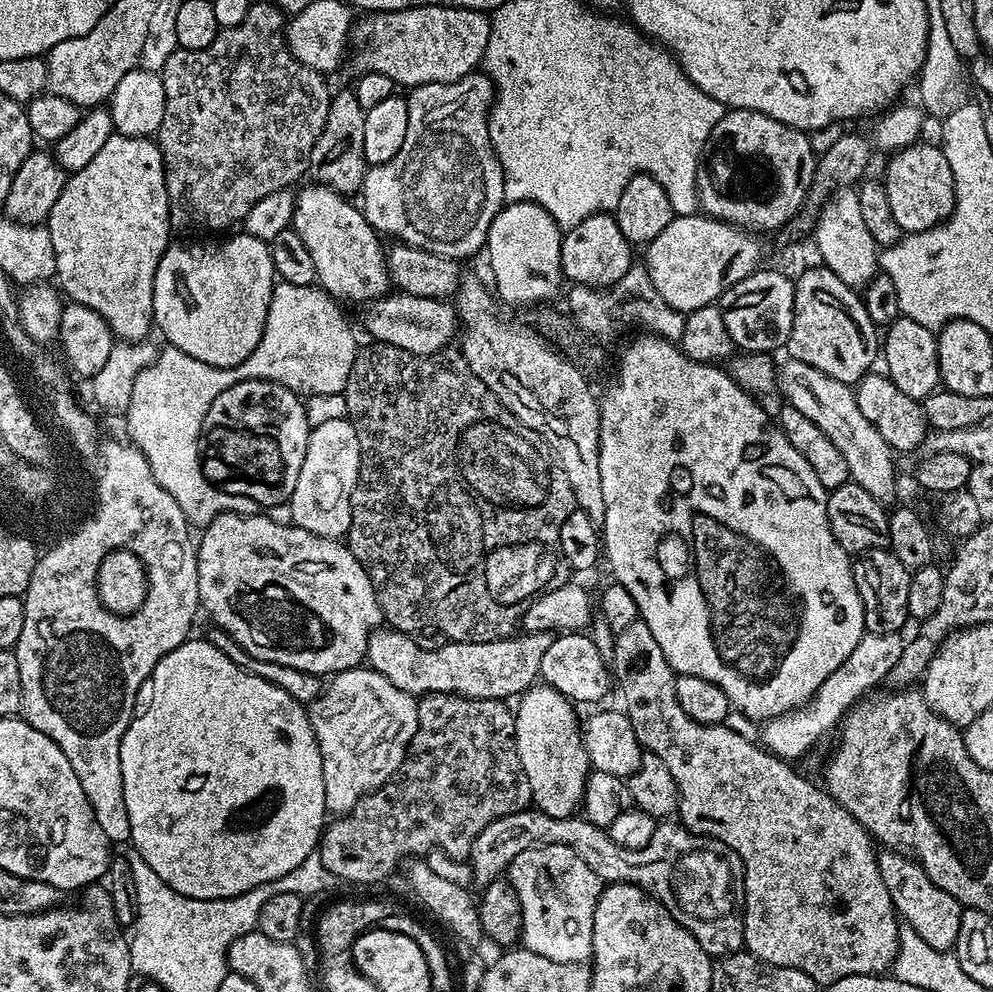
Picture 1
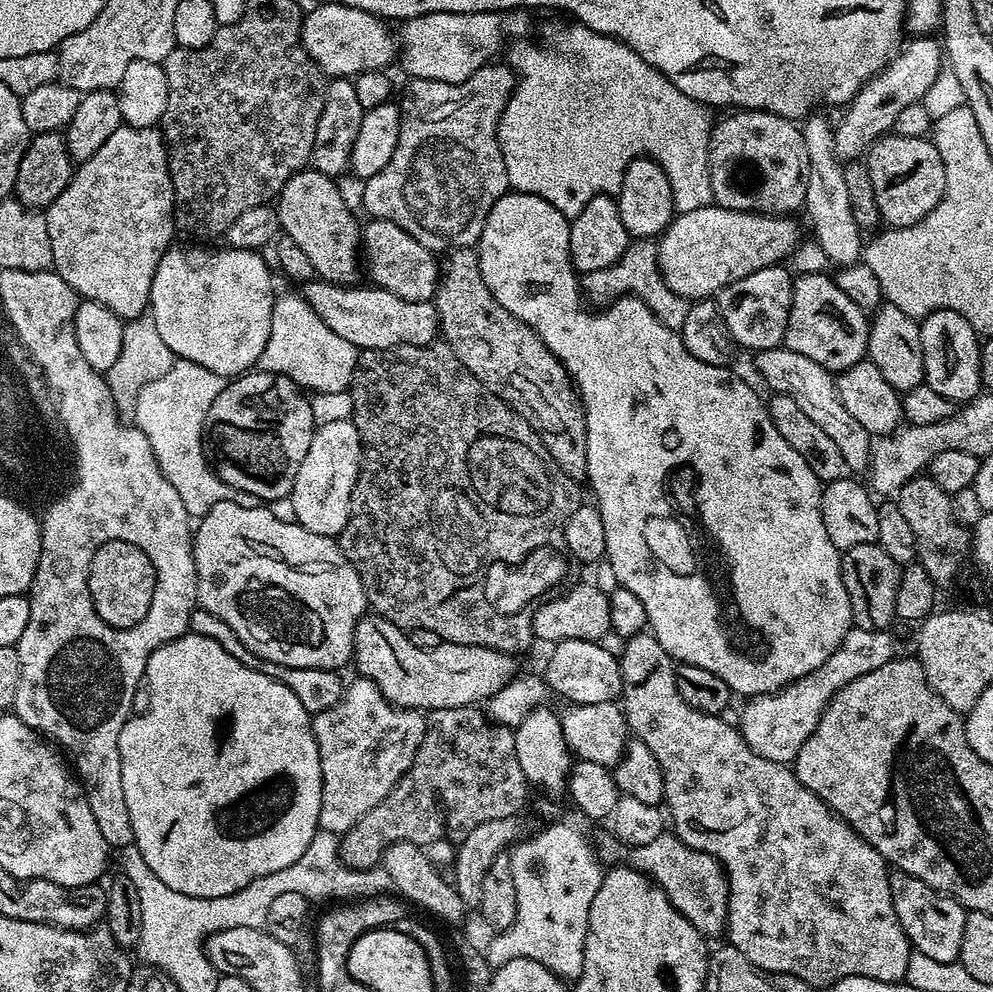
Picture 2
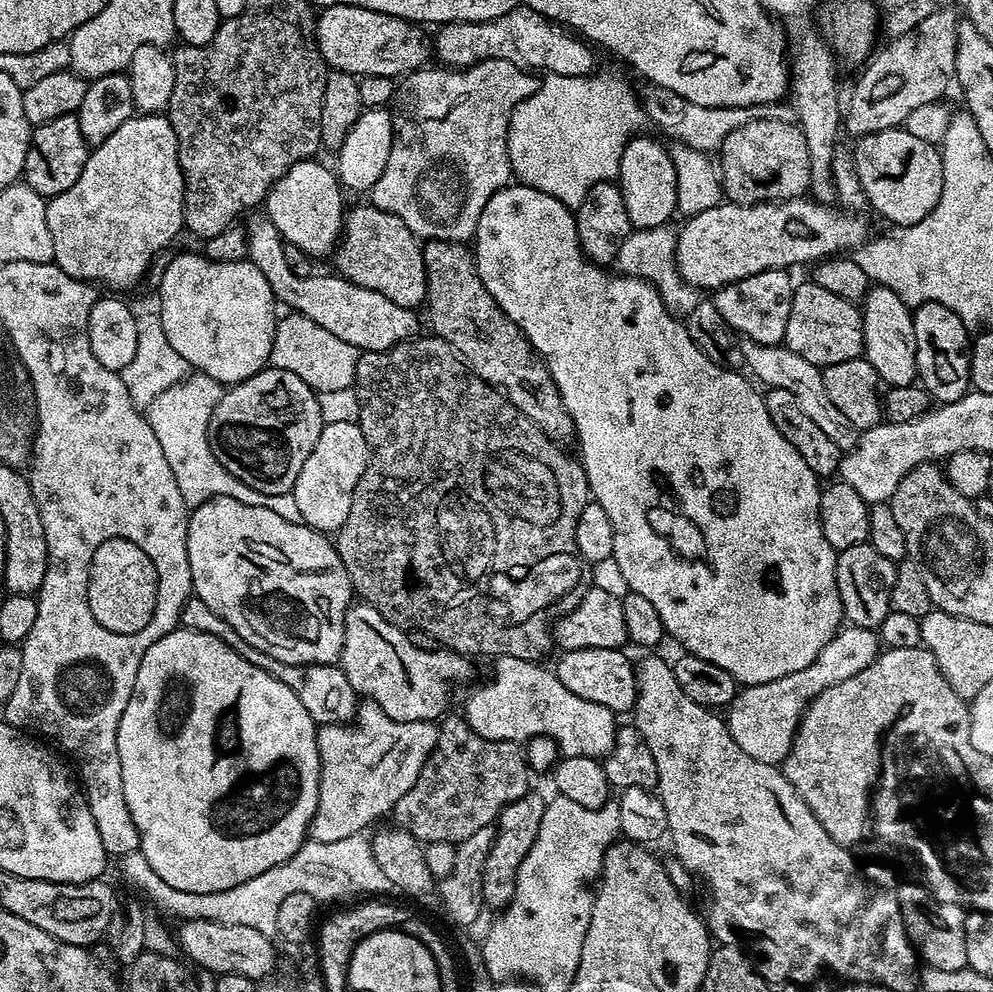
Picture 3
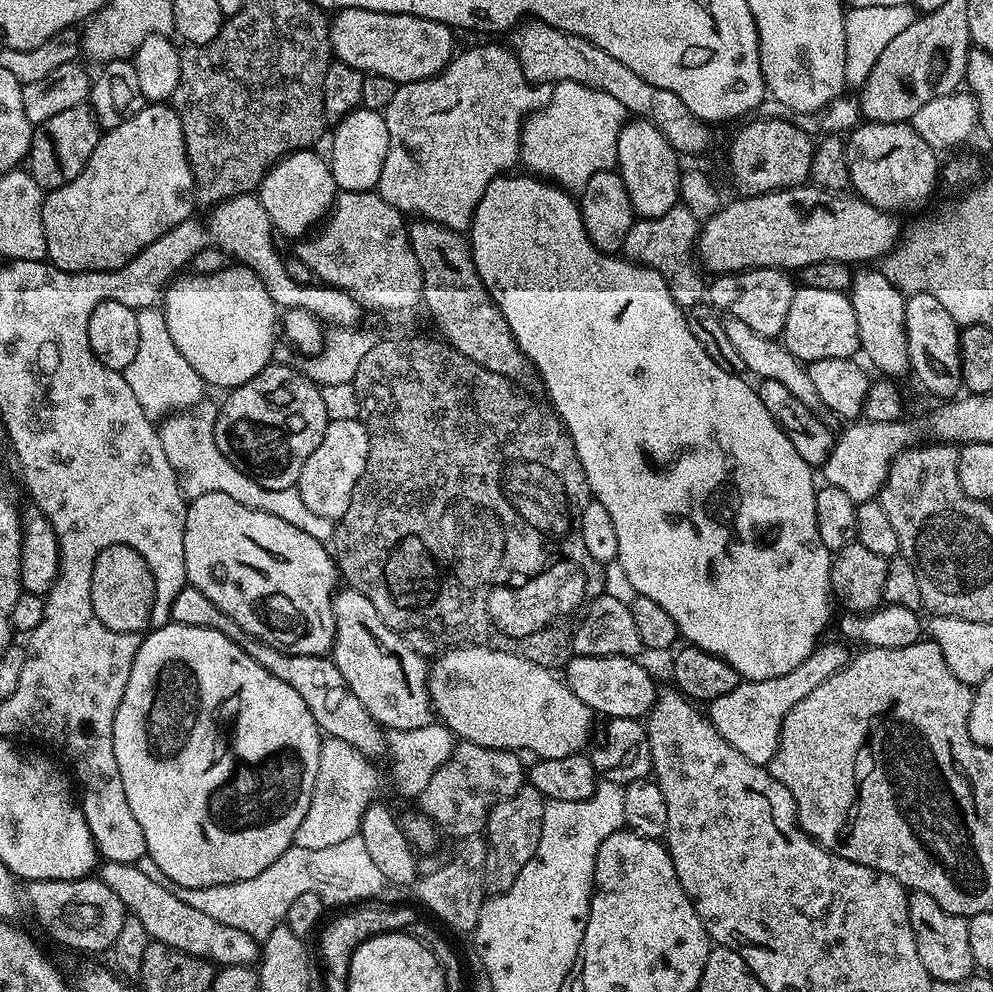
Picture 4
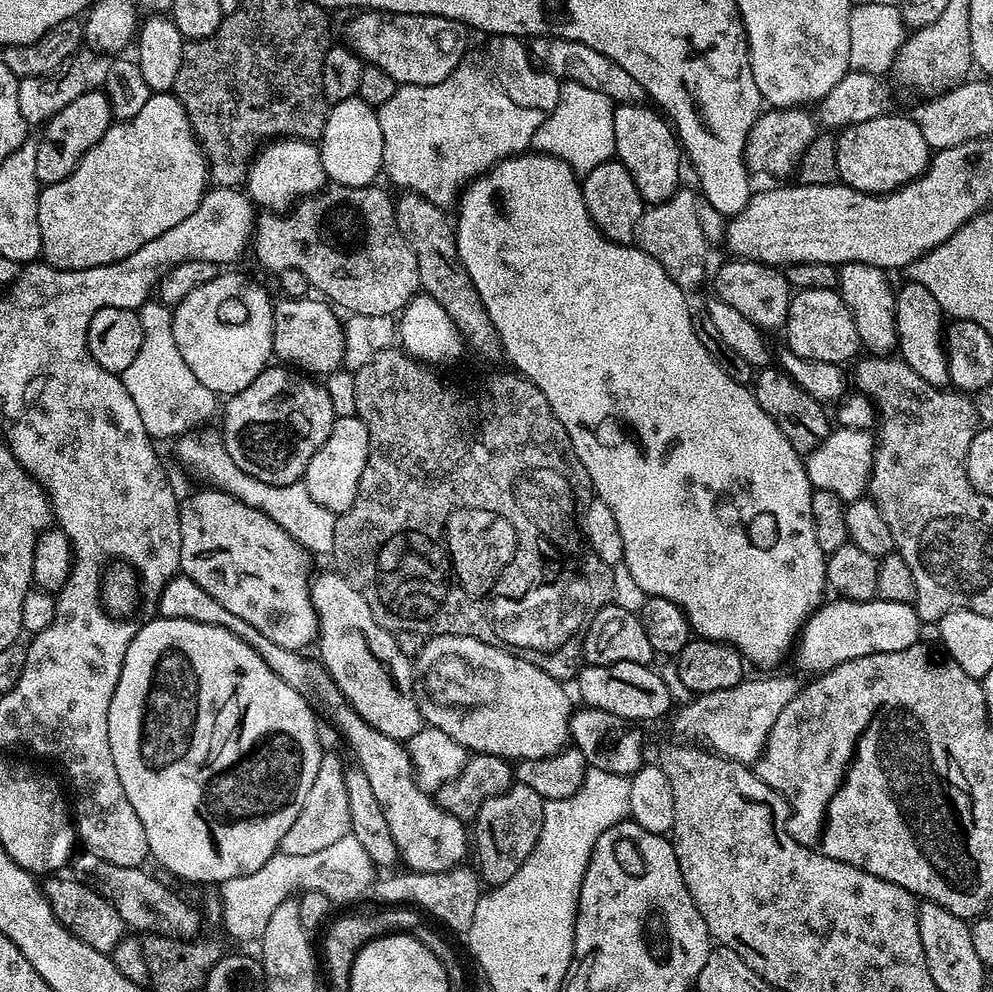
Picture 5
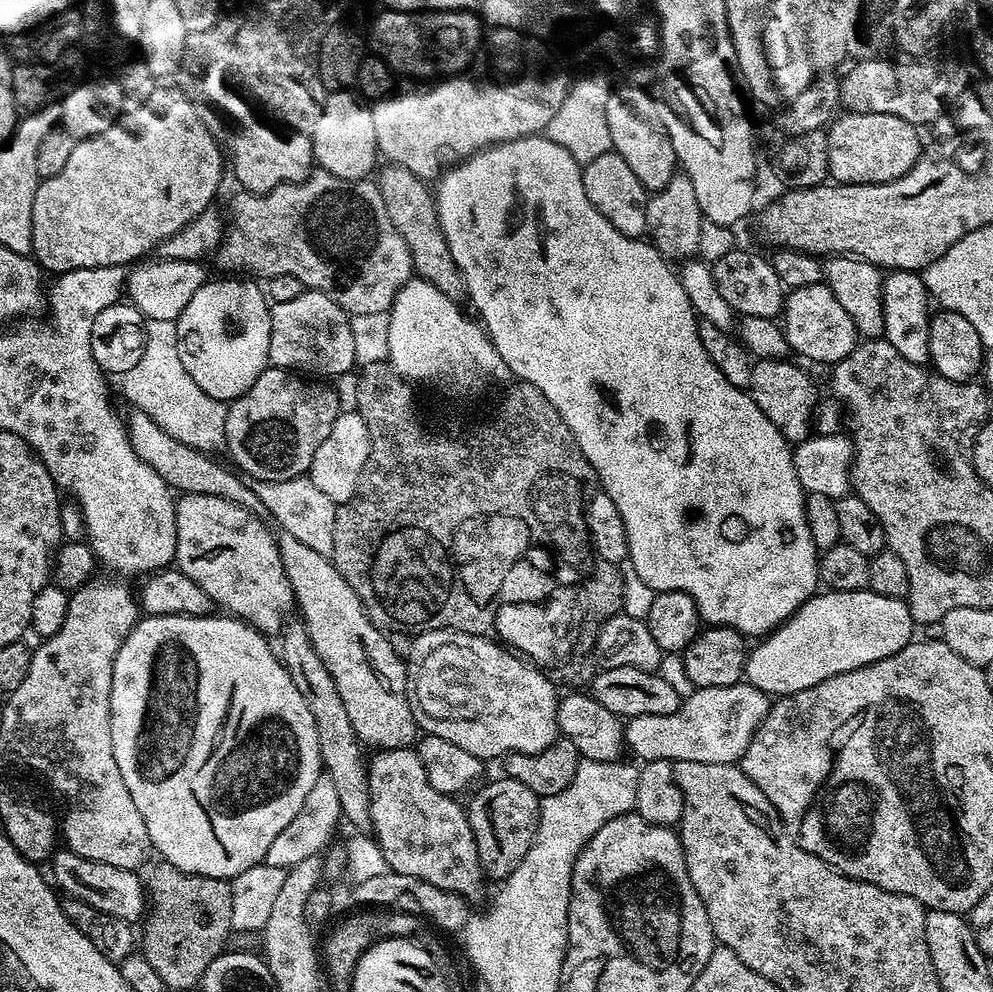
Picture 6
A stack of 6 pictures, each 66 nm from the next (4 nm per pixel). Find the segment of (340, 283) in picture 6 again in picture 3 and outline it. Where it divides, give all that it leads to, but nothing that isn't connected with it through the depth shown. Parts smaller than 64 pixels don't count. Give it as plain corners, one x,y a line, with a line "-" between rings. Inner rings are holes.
371,202
349,207
344,217
344,231
334,249
335,271
350,282
378,294
386,294
390,302
416,310
428,299
426,266
421,241
398,218
386,210
378,210

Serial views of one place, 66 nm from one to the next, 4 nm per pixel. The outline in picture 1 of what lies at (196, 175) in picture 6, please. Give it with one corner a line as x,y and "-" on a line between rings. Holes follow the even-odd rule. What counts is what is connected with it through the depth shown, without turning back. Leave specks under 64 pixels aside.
113,134
106,142
106,146
102,146
102,150
98,150
98,154
94,154
94,158
90,158
88,165
82,166
82,170
71,173
65,179
64,189
62,190
62,194
58,194
58,202
54,202
54,210
50,210
46,227
50,234
50,242
54,242
54,254
56,255
55,279
57,281
60,280
60,284
58,283
59,291
71,303
90,306
90,310
97,312
108,323
113,337
117,341
143,341
147,337
144,335
150,330
153,331
154,328
152,318
152,307
154,306
154,274
158,270
158,262
162,262
162,254
169,246
170,237
168,237
168,232
171,233
173,231
172,223
168,217
166,178
164,177
164,163
162,162
159,143
155,139
147,136
122,136

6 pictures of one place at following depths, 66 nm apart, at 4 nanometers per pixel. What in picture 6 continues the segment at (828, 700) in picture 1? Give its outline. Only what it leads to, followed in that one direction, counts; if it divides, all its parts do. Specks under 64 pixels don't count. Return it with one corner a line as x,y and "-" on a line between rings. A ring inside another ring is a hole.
752,684
697,688
674,714
642,714
624,726
624,743
640,762
666,760
699,764
736,764
766,718
770,697

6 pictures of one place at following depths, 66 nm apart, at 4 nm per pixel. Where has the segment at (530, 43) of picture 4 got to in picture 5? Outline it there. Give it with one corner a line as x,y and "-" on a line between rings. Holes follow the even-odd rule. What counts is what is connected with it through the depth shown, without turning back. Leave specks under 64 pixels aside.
537,36
531,41
530,55
543,71
555,76
561,82
581,84
586,90
598,90
598,94
606,94
606,98
616,104
638,104
645,99
642,86
618,62
610,62
606,54
598,54
598,50
590,50
582,42
574,42
557,36

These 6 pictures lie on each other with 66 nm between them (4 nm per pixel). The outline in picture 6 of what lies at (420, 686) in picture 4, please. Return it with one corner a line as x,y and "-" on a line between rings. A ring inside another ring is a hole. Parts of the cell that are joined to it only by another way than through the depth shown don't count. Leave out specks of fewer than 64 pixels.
277,531
275,537
298,612
304,615
304,629
314,642
318,658
322,658
322,666
330,670
330,678
338,686
350,726
354,726
361,745
372,750
409,747
417,739
418,729
408,701
405,661
394,652
385,633
372,623
358,594
329,557
310,550
306,542
298,542
289,532

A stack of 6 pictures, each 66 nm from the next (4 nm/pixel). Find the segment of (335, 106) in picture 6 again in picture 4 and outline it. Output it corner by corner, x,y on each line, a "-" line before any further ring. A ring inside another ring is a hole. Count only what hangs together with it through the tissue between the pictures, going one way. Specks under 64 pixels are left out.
361,106
344,116
335,128
328,161
337,189
346,192
366,192
375,189
381,178
386,154
389,152
389,135
383,113

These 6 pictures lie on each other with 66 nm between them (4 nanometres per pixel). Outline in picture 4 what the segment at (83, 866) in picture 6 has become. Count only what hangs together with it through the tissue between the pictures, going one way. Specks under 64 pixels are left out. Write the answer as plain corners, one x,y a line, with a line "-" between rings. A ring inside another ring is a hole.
101,863
98,879
110,886
114,894
118,894
127,915
138,918
138,922
146,926
149,941
182,950
203,960
211,960
216,966
252,966
257,963
258,941
246,934
246,930
226,926
218,922
218,918
210,918
210,914
202,914
202,910
186,906
186,902
175,896
167,883
159,884
146,878
146,874
142,874
142,870
138,870
135,864

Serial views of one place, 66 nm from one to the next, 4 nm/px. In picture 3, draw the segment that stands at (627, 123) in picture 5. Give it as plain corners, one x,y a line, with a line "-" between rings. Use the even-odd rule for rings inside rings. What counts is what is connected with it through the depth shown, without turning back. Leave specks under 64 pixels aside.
637,134
628,141
626,150
622,150
622,158
620,159
620,175
618,177
618,183
620,186
620,193
622,194
622,202
626,206
626,218
630,218
633,229
637,228
653,228
654,226
662,226
663,224
669,223
673,218
672,215
677,215
678,209
676,203
678,202
678,174
676,173
676,167
672,161
672,153
666,147
663,148
656,140
651,140
650,137
644,136
645,134

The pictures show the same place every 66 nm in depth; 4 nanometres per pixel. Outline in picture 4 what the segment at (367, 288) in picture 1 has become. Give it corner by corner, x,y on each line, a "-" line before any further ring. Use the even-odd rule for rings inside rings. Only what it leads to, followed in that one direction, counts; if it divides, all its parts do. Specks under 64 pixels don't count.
305,150
281,158
262,178
258,195
262,206
266,206
266,214
270,214
273,229
281,237
303,238
331,213
337,191
329,161
323,155
320,157
316,150

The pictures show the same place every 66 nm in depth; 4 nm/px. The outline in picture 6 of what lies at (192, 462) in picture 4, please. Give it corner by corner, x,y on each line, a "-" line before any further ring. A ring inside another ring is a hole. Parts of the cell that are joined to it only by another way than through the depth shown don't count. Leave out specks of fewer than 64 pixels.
307,475
295,476
289,480
254,480
249,479
248,485
266,506
268,516
280,523
285,532
294,534
298,542
306,542
310,550
318,550
318,554
331,557
334,550
334,518
337,505
333,504

